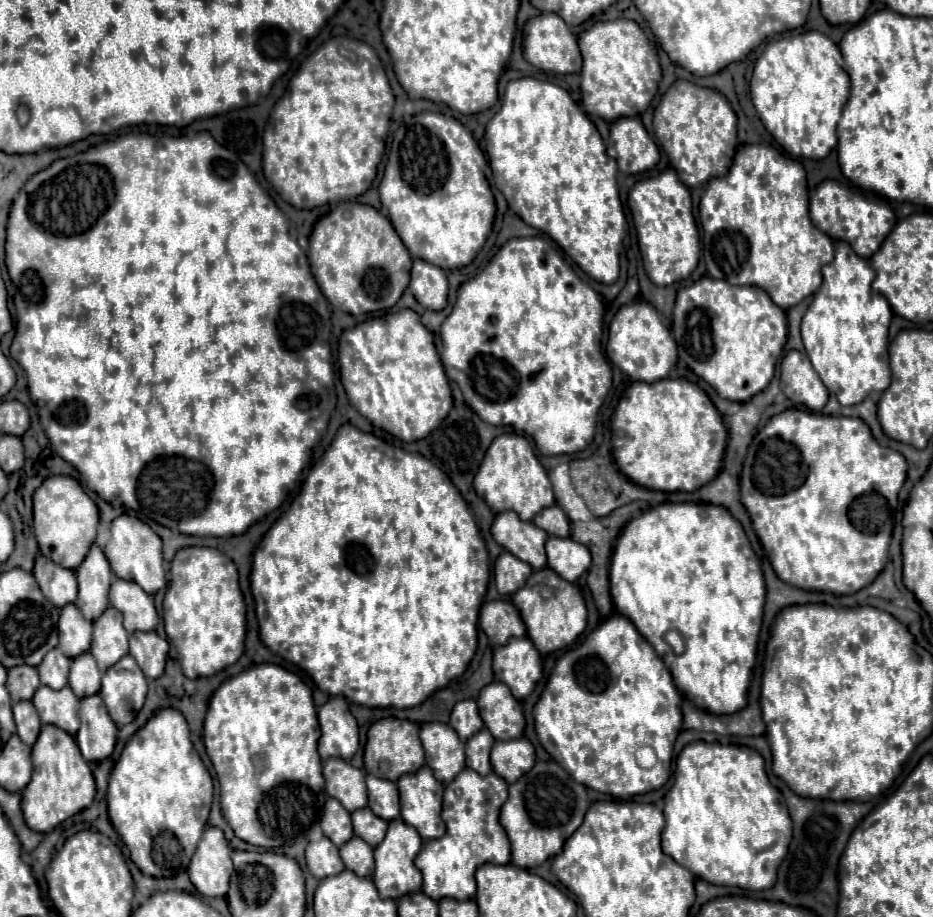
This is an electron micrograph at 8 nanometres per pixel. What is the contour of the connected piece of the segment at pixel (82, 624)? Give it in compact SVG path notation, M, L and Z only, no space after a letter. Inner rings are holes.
M74 604L62 608L58 620L60 644L58 648L68 654L68 658L76 658L90 650L92 646L92 622L88 622Z

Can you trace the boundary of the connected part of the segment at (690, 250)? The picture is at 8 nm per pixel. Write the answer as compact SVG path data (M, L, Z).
M670 168L656 178L638 182L628 196L628 206L638 230L640 254L648 278L656 286L670 286L678 280L688 278L698 266L700 232L692 214L690 192L678 180L678 174Z

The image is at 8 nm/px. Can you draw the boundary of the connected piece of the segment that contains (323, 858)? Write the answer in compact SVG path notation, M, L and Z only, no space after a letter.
M326 836L306 846L306 866L308 872L318 880L340 874L344 870L344 862L338 854L338 848Z

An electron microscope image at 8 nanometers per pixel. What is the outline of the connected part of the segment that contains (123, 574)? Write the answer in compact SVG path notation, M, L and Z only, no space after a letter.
M122 514L112 522L110 540L104 546L104 554L114 570L114 574L122 580L136 582L146 594L154 596L158 590L166 588L166 570L162 560L162 540L160 536L142 520Z

